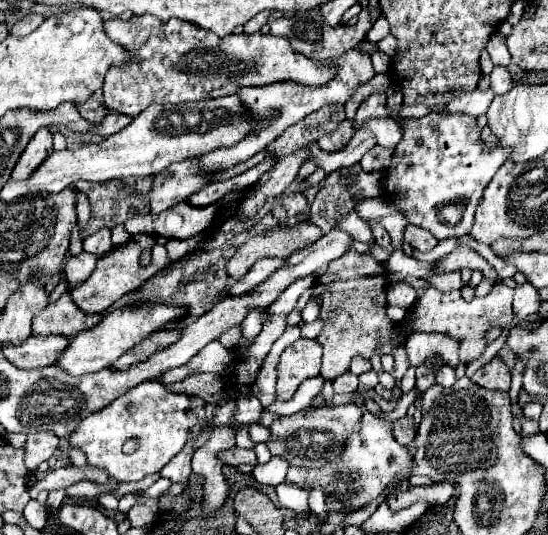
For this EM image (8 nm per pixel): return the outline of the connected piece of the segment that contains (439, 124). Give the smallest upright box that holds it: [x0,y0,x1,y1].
[383,112,507,240]

